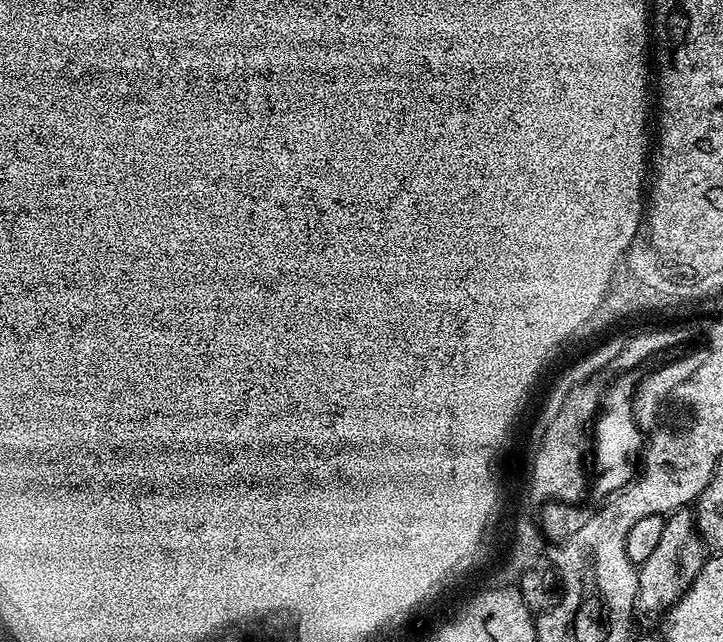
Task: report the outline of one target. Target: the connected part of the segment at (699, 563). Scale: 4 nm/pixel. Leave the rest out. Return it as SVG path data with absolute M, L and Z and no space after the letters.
M688 510L673 511L665 519L665 529L662 530L658 546L651 551L650 558L646 558L643 564L639 565L639 611L659 613L665 606L671 605L692 585L694 578L702 570L705 559L706 545L696 527L693 513Z

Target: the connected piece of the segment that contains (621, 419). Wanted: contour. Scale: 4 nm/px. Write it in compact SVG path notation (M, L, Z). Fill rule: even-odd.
M641 367L632 368L621 372L609 383L601 400L599 414L596 416L592 426L592 448L594 444L594 474L592 470L590 490L601 498L608 498L619 493L623 488L628 486L637 475L638 461L643 451L643 436L640 428L636 424L635 412L633 410L633 398L636 389L645 377L645 371Z

